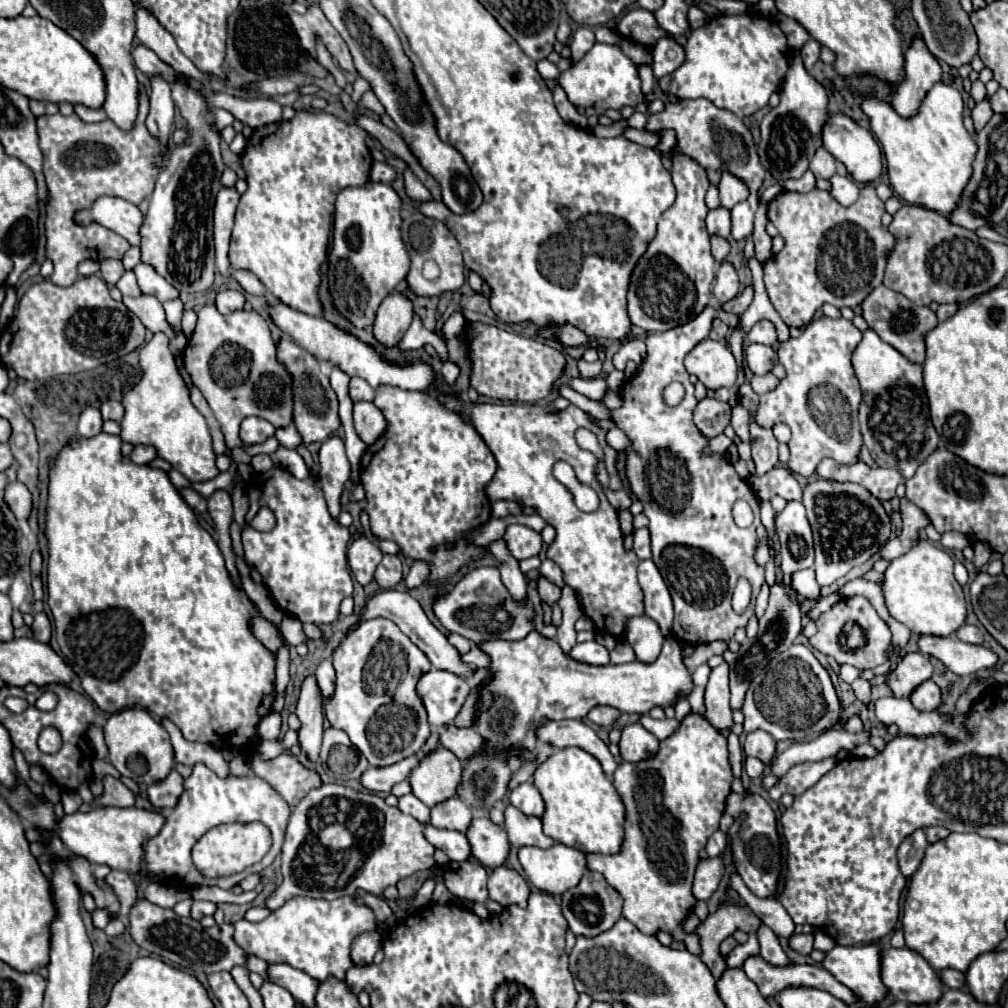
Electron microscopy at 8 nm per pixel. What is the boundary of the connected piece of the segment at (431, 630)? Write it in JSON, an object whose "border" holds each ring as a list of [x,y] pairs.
{"border":[[[381,591],[381,593],[377,593],[373,599],[369,599],[367,601],[367,611],[365,611],[365,615],[363,615],[363,619],[373,619],[373,617],[385,617],[385,619],[391,619],[393,623],[397,623],[399,625],[399,629],[429,657],[429,661],[431,661],[431,665],[435,667],[435,669],[445,669],[445,671],[451,671],[451,673],[457,673],[457,675],[461,675],[461,677],[465,677],[465,679],[469,679],[471,675],[473,675],[473,669],[471,667],[467,667],[461,659],[459,659],[459,651],[453,647],[453,645],[449,645],[449,641],[447,641],[447,637],[427,619],[427,615],[425,615],[425,611],[421,609],[421,605],[409,595],[409,593],[405,593],[405,591]]]}

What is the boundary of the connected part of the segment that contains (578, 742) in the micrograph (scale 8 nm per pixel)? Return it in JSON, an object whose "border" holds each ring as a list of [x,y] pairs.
{"border":[[[569,719],[567,721],[543,721],[541,727],[537,729],[537,737],[539,741],[551,743],[557,749],[581,747],[583,751],[597,757],[607,777],[611,777],[619,765],[617,759],[611,755],[609,747],[595,735],[595,731],[589,725],[581,721],[569,721]]]}

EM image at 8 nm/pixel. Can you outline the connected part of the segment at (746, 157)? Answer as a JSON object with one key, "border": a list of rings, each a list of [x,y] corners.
{"border":[[[679,99],[677,103],[665,103],[665,111],[655,113],[647,119],[645,131],[655,133],[659,129],[675,129],[677,131],[677,151],[689,155],[695,159],[701,167],[713,169],[713,171],[727,171],[735,177],[739,177],[749,187],[749,197],[741,203],[737,203],[731,209],[731,237],[733,239],[745,239],[753,233],[753,219],[755,211],[759,207],[759,187],[765,179],[765,169],[759,161],[759,153],[755,149],[755,141],[751,131],[745,127],[745,123],[731,111],[715,107],[707,99]]]}

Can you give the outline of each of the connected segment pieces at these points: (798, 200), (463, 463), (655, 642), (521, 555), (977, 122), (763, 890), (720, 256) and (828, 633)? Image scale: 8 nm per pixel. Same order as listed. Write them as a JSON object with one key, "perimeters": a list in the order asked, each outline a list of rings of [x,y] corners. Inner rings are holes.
{"perimeters":[[[[865,185],[859,193],[859,199],[851,207],[841,207],[827,191],[821,189],[813,189],[809,193],[781,191],[769,203],[769,221],[777,227],[785,247],[777,253],[777,257],[771,257],[765,263],[765,287],[775,311],[787,327],[803,329],[823,303],[831,303],[839,309],[857,307],[877,285],[881,285],[885,263],[895,243],[895,239],[887,235],[881,225],[883,213],[885,203],[877,197],[873,185]]],[[[379,385],[373,403],[385,415],[387,429],[367,447],[361,459],[361,483],[367,495],[365,509],[371,519],[371,531],[381,539],[395,541],[401,547],[401,555],[413,561],[427,561],[431,565],[427,577],[431,587],[447,585],[451,575],[457,575],[469,561],[477,561],[485,553],[485,549],[471,543],[467,535],[491,519],[491,503],[485,495],[485,485],[495,475],[495,457],[471,423],[461,415],[447,411],[439,401],[425,393]]],[[[645,615],[627,619],[623,637],[633,647],[635,659],[643,661],[645,665],[647,665],[647,661],[655,661],[655,657],[659,657],[659,653],[661,653],[663,635],[661,635],[657,623]]],[[[509,525],[503,539],[505,539],[511,555],[517,561],[539,555],[541,545],[543,545],[541,535],[537,531],[533,531],[533,529],[529,529],[529,527],[525,527],[525,525]]],[[[985,99],[985,101],[977,103],[977,105],[975,105],[975,109],[973,109],[973,113],[971,113],[971,117],[973,117],[975,133],[979,133],[979,129],[983,129],[983,127],[987,125],[987,121],[993,117],[993,111],[991,111],[991,105],[989,105],[989,101]]],[[[731,793],[727,797],[727,809],[725,809],[733,819],[739,819],[745,815],[741,821],[739,833],[731,841],[731,853],[733,853],[733,863],[745,885],[755,893],[757,897],[771,897],[777,887],[777,879],[781,873],[781,839],[777,831],[777,819],[769,803],[755,793]]],[[[713,235],[713,237],[711,237],[711,253],[713,253],[713,259],[715,259],[717,263],[721,263],[721,261],[727,257],[727,253],[729,253],[729,241]]],[[[865,597],[839,599],[827,613],[823,613],[815,621],[815,625],[817,625],[817,633],[809,639],[811,647],[821,651],[827,657],[833,657],[839,665],[849,663],[849,665],[863,671],[863,669],[873,669],[873,667],[885,663],[887,649],[891,643],[891,631],[889,631],[887,623],[879,619],[873,605]],[[847,625],[857,625],[861,629],[861,633],[863,633],[863,645],[861,647],[847,647],[847,641],[845,641],[845,627]]]]}

